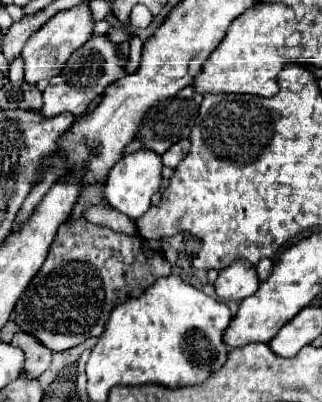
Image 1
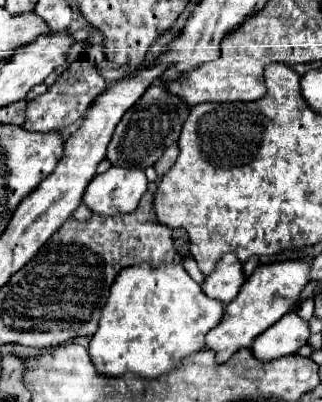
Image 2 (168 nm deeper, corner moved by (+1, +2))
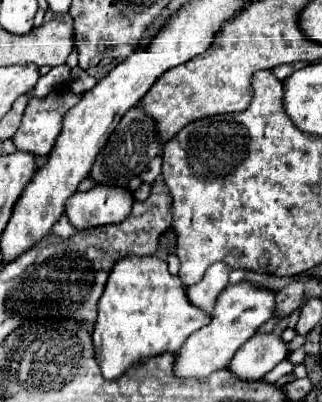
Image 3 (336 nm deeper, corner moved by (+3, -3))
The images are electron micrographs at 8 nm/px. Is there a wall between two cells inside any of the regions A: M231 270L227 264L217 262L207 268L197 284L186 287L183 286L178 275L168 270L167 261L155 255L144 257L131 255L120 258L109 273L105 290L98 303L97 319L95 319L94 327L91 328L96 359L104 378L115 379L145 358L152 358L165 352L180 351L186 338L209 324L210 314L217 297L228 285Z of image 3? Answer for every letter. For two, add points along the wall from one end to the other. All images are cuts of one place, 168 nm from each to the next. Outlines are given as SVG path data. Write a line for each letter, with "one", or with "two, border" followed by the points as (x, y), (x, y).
A: two, border (186, 287), (186, 298), (209, 314)

